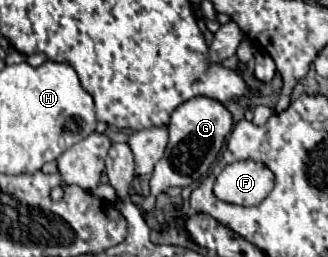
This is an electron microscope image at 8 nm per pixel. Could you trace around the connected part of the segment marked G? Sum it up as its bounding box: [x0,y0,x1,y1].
[150,96,232,196]

